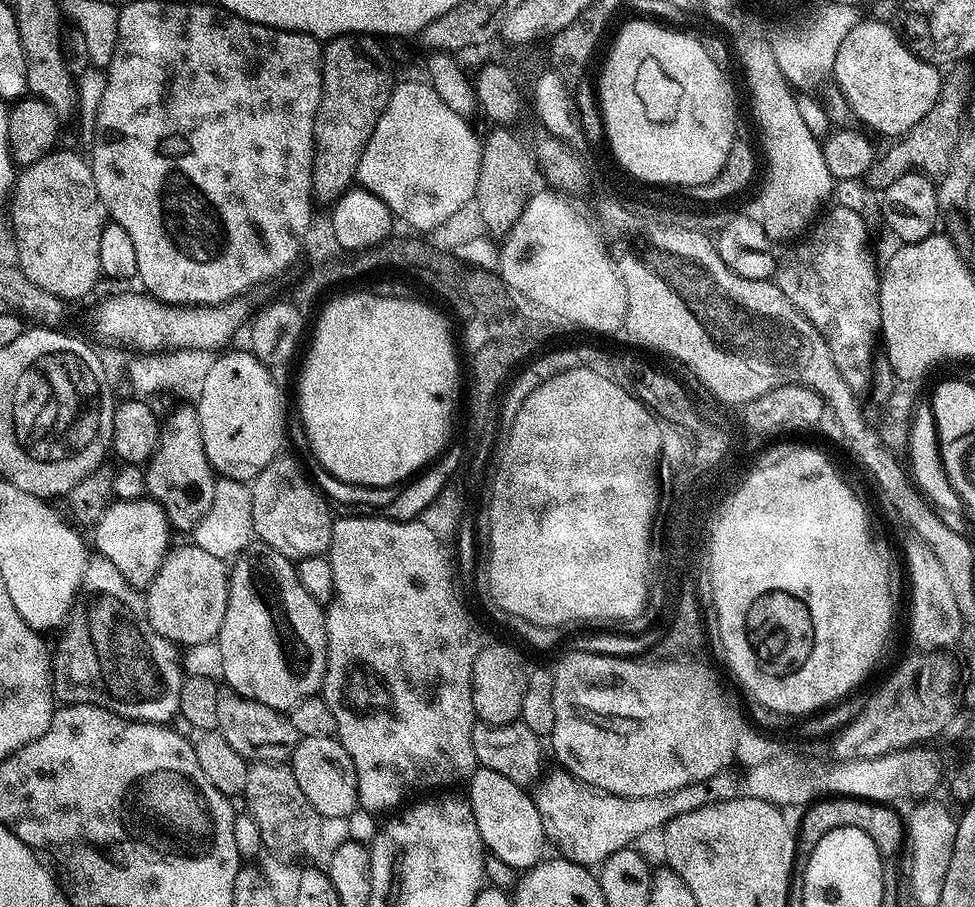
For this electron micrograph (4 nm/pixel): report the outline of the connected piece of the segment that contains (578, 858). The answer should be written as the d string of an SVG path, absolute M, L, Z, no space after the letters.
M556 770L556 773L549 773L539 785L538 794L534 799L538 806L538 814L542 814L542 826L545 837L552 840L561 848L563 855L576 864L585 866L599 866L603 864L605 858L614 854L618 850L635 845L639 836L644 836L647 832L663 829L668 821L675 816L686 814L690 810L698 810L707 804L717 804L732 800L735 796L740 796L741 786L744 783L741 775L734 770L725 770L706 778L702 784L691 784L682 786L682 790L674 790L669 796L651 796L650 798L622 798L614 794L598 792L595 788L584 784L581 780L576 780L569 772Z

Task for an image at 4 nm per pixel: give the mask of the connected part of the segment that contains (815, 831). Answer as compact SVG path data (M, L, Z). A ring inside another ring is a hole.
M833 796L817 799L809 803L803 809L804 817L798 824L798 835L796 838L796 863L797 869L803 870L806 862L810 862L810 854L814 854L814 846L830 834L830 830L841 828L842 826L854 826L858 830L866 830L870 838L874 838L874 846L878 846L880 855L885 858L896 856L900 852L900 847L906 844L906 824L895 812L895 807L884 802L873 802L871 800L857 800L855 796Z

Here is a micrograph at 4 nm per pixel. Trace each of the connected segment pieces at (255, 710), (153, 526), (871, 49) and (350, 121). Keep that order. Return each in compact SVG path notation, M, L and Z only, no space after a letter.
M221 690L218 694L218 731L244 760L255 763L284 764L291 761L302 739L298 730L294 730L291 715L262 706L260 702L231 690Z
M151 498L113 499L106 514L102 514L100 521L94 525L94 532L95 551L110 562L114 562L115 568L122 574L122 578L126 578L126 582L130 582L130 586L144 590L154 582L170 547L170 525L160 504Z
M871 18L861 19L859 23L854 24L853 29L846 34L845 41L838 47L838 54L834 60L833 77L834 84L840 87L840 92L844 95L845 102L848 103L849 110L865 124L861 124L865 129L871 130L873 133L881 132L884 136L890 136L889 138L897 138L908 132L916 122L921 121L927 111L934 106L936 99L939 97L942 72L937 65L925 64L924 61L917 58L914 53L909 50L907 43L902 39L901 33L897 31L897 29L895 32L892 27L893 25L891 23L883 20L873 20Z
M371 34L334 36L323 45L320 73L324 89L314 118L312 155L312 195L319 203L321 200L325 206L331 206L353 187L358 162L362 162L362 150L366 150L366 142L370 142L374 126L378 126L378 118L382 110L386 110L386 102L390 102L390 94L394 87L392 70L394 63L387 47Z

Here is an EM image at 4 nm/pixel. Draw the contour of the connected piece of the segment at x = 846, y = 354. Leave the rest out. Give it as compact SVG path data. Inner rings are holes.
M836 206L834 207L823 219L823 216L815 223L815 226L809 231L806 237L803 237L795 246L794 250L790 251L784 258L777 263L777 272L774 280L778 284L779 288L790 302L794 303L794 306L804 315L807 320L814 325L822 334L824 341L830 346L830 354L834 358L834 362L838 365L847 365L847 360L857 360L858 363L864 363L874 344L874 340L878 338L880 330L880 299L879 299L879 277L878 268L872 264L870 256L868 254L868 246L866 244L868 240L868 232L866 230L866 224L863 218L852 208L848 206Z

